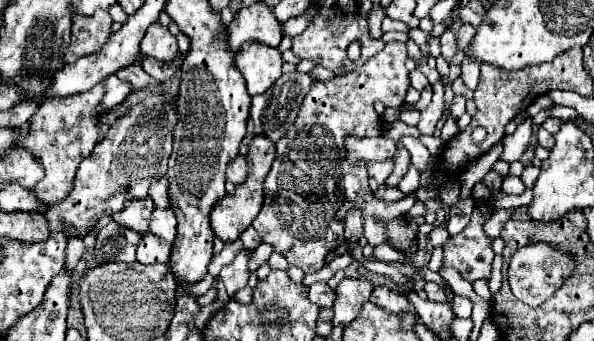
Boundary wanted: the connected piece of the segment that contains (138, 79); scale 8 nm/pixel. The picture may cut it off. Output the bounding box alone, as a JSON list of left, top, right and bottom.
[118,65,156,89]

